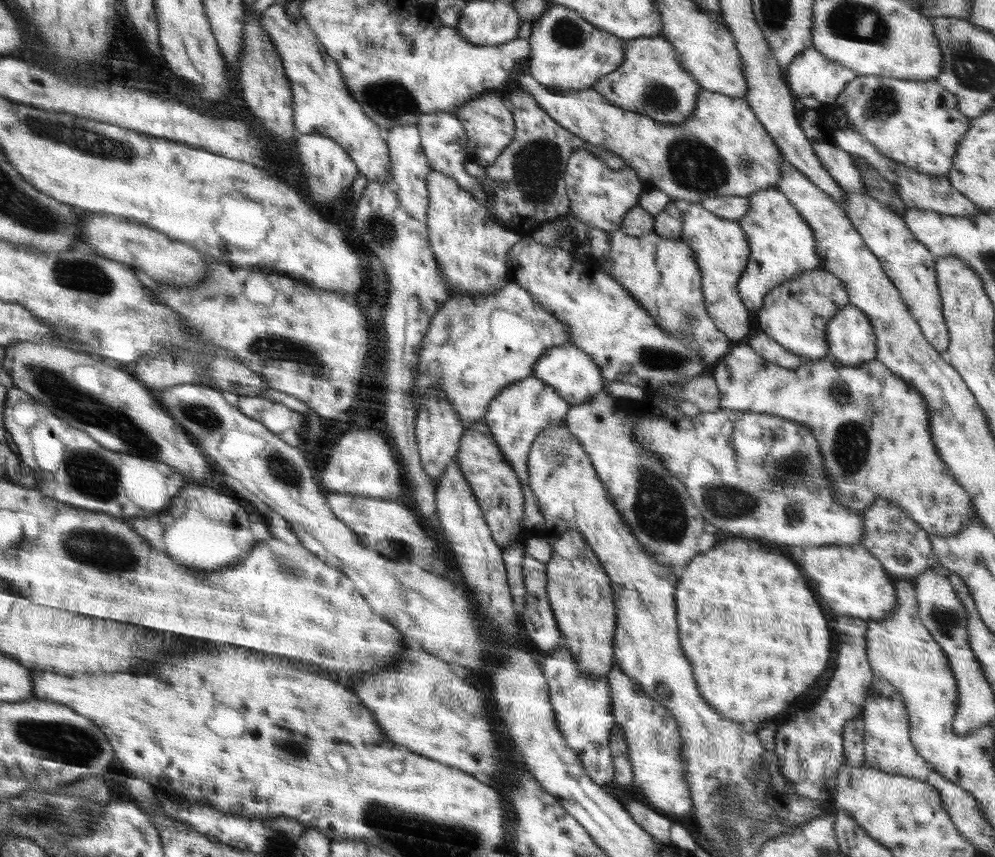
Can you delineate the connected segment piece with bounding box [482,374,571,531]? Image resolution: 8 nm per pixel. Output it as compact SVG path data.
M530 374L530 376L515 381L512 385L502 389L496 395L496 398L490 401L482 420L491 430L491 435L495 439L497 447L504 455L504 459L510 463L512 471L516 473L516 477L520 481L520 487L522 487L522 493L524 493L524 520L522 520L524 530L537 529L540 531L546 524L538 508L536 498L530 490L528 458L531 445L547 426L561 424L565 420L570 407L571 405L557 393L553 386Z

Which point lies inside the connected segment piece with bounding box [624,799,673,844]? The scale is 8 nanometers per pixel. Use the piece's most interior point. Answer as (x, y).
(655, 823)

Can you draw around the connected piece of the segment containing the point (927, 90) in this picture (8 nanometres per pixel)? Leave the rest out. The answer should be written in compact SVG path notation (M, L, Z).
M858 75L840 92L836 104L840 104L840 108L846 113L846 118L843 119L844 127L850 127L865 136L880 152L892 148L900 150L906 158L904 166L928 175L946 174L950 170L960 139L972 124L972 119L958 111L956 96L936 79L913 81L882 75Z

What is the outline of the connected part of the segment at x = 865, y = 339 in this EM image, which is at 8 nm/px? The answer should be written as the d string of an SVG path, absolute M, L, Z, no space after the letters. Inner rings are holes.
M844 305L832 318L829 318L826 327L828 356L834 356L842 365L860 366L864 361L875 358L876 337L873 326L865 312L854 305Z

